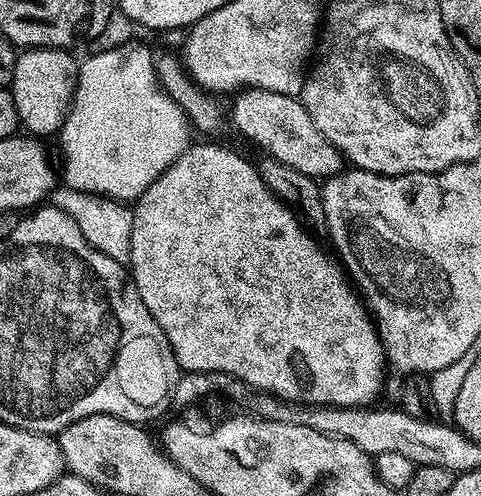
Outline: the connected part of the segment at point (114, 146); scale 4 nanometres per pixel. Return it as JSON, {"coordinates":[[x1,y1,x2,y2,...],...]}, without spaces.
{"coordinates":[[140,41,125,43,122,47,116,47,107,51,93,51,90,56,90,59,86,63,82,62,80,64,77,73,77,90,73,93,69,115,65,118,65,123,61,126,59,132,61,151,65,154,65,175,63,171,63,183,64,186,75,189,76,191,86,191,92,195,108,195,110,198,120,199,122,201,135,201,180,157,185,151,185,148,190,146,191,139,189,139,189,135,191,136,191,124,179,109,179,105,175,105,175,101,171,101,168,95,162,91,161,85,157,81,154,52,149,52]]}

